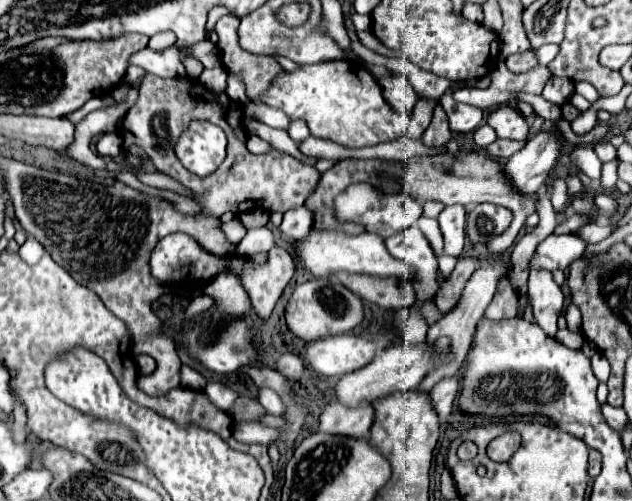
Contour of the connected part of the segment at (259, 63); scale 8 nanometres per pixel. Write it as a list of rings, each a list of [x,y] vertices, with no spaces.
[[[221,17],[213,27],[219,37],[217,48],[221,49],[222,63],[224,66],[229,63],[229,69],[243,75],[247,89],[267,89],[281,67],[273,57],[255,55],[241,49],[237,43],[237,27],[239,17]]]

